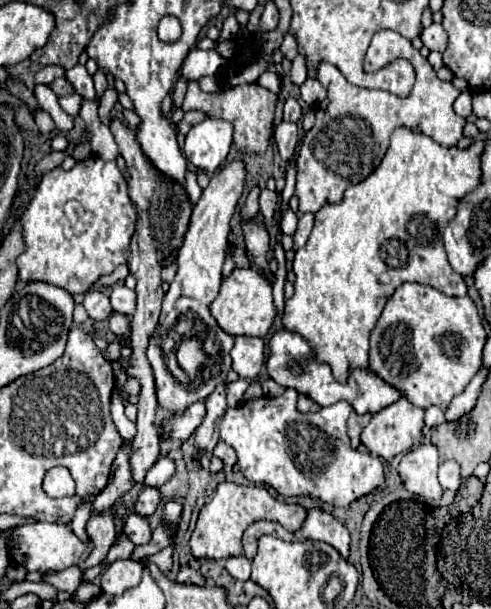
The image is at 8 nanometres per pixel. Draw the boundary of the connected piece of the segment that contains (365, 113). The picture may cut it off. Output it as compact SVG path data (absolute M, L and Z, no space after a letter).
M392 30L376 32L364 58L364 70L378 72L396 58L406 58L416 70L416 84L408 98L354 86L336 66L328 62L316 64L316 78L328 90L328 96L318 104L316 124L306 132L296 158L296 196L300 202L300 212L318 212L326 204L342 202L348 186L362 182L376 170L388 150L388 138L398 126L410 128L412 132L422 132L442 146L456 146L462 138L466 120L456 116L452 110L452 104L460 92L450 82L436 76L430 62L416 48L412 48L410 40Z

